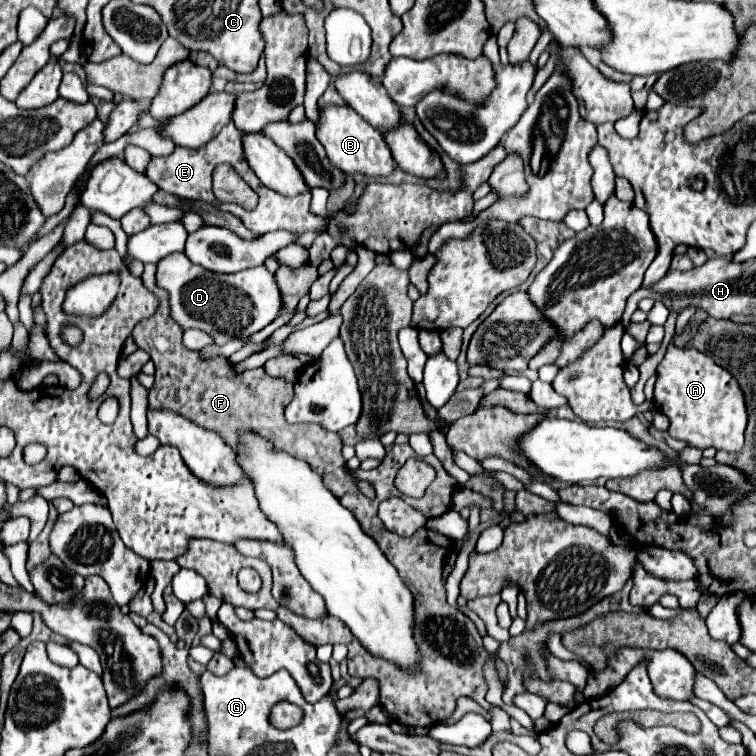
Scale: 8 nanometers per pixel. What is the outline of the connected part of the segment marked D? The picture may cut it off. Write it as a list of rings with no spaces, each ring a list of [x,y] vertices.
[[[169,254],[157,264],[157,284],[171,296],[173,320],[177,320],[183,330],[199,328],[209,332],[219,346],[233,338],[251,336],[263,330],[283,308],[275,276],[265,266],[255,266],[235,274],[213,274],[189,264],[185,254]]]

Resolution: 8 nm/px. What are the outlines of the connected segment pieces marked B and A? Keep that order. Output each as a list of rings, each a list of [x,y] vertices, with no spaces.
[[[327,104],[319,110],[319,122],[315,126],[317,140],[325,146],[327,156],[333,166],[337,166],[345,174],[365,174],[365,176],[389,176],[395,168],[389,146],[385,144],[379,130],[367,124],[353,108],[349,106],[333,106]]]
[[[672,340],[657,374],[653,404],[657,412],[669,418],[667,432],[671,438],[699,450],[715,448],[739,452],[743,448],[743,432],[747,426],[745,394],[725,368],[717,366],[709,356],[695,348],[677,348]]]

